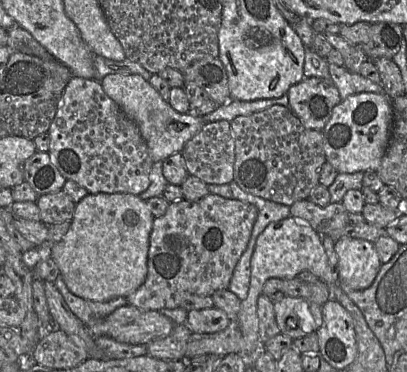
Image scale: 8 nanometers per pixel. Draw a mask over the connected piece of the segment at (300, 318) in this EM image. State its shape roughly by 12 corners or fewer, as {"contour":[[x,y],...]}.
{"contour":[[289,296],[274,302],[280,333],[316,333],[322,306]]}

